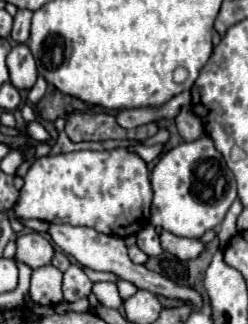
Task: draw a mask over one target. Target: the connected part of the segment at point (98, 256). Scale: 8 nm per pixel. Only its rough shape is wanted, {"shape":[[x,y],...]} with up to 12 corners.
{"shape":[[50,224],[54,244],[80,266],[114,272],[166,298],[202,298],[188,286],[132,264],[120,236]]}

